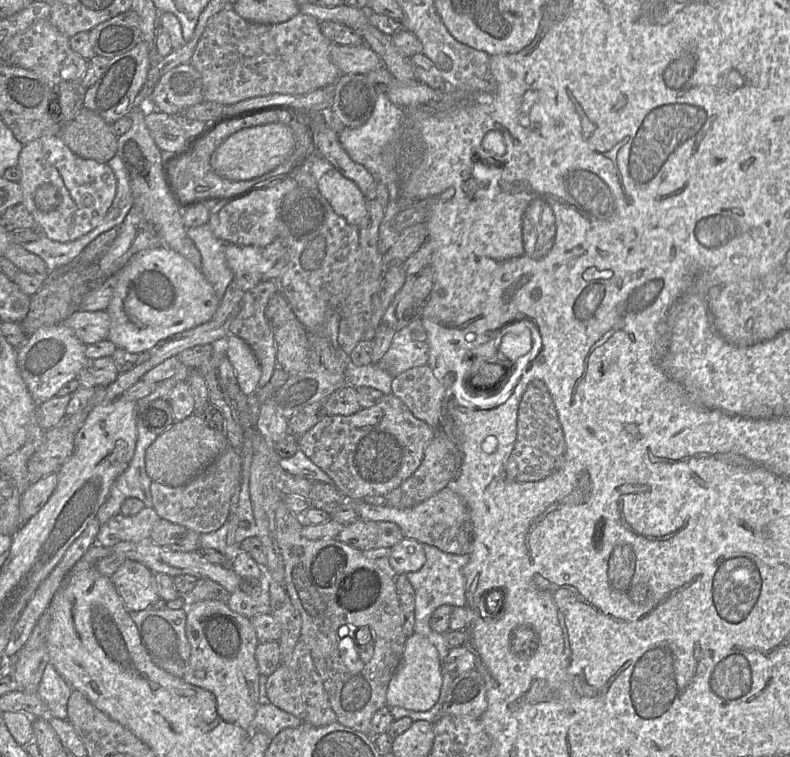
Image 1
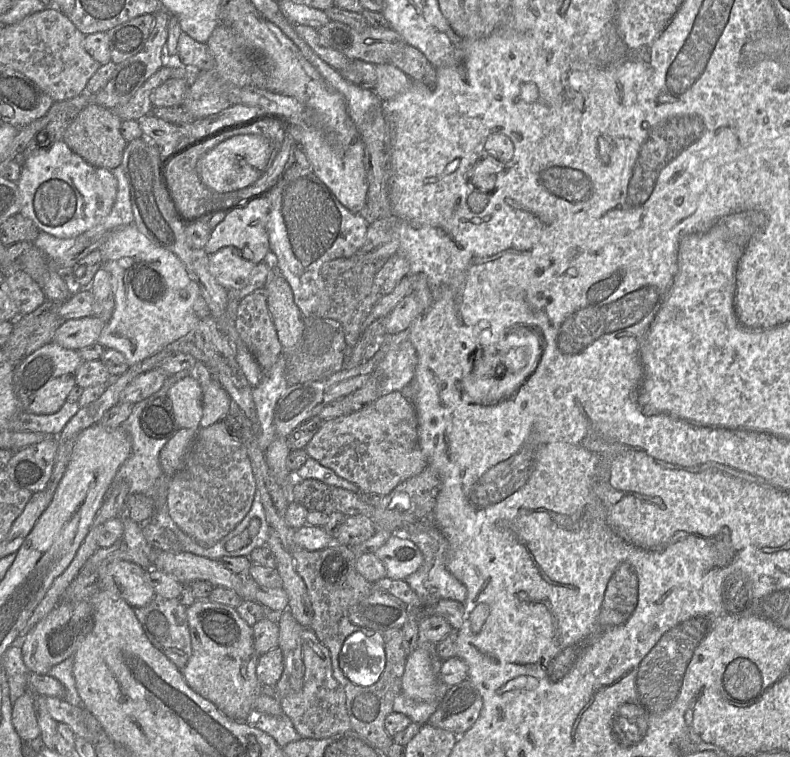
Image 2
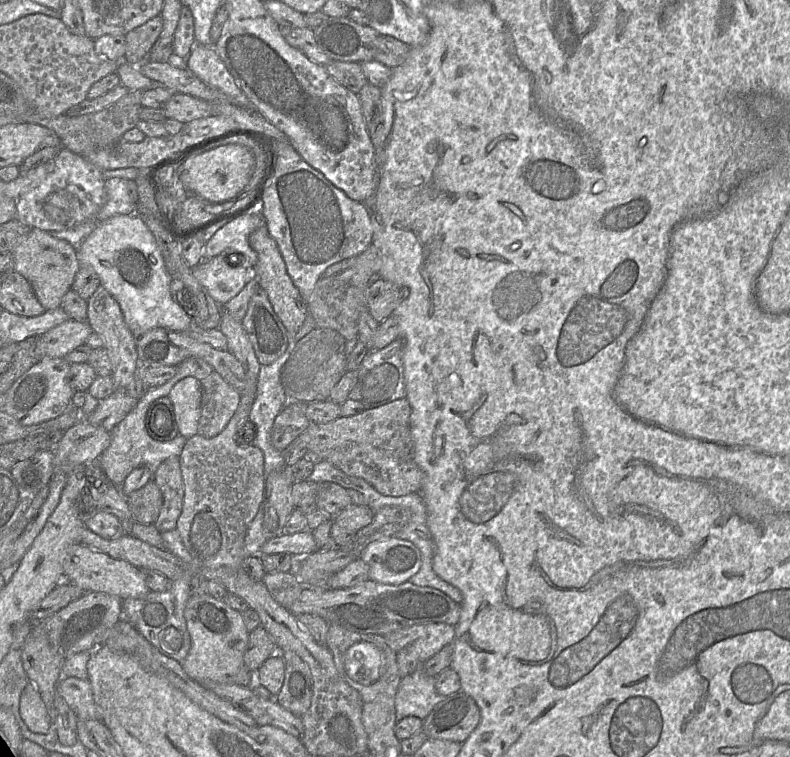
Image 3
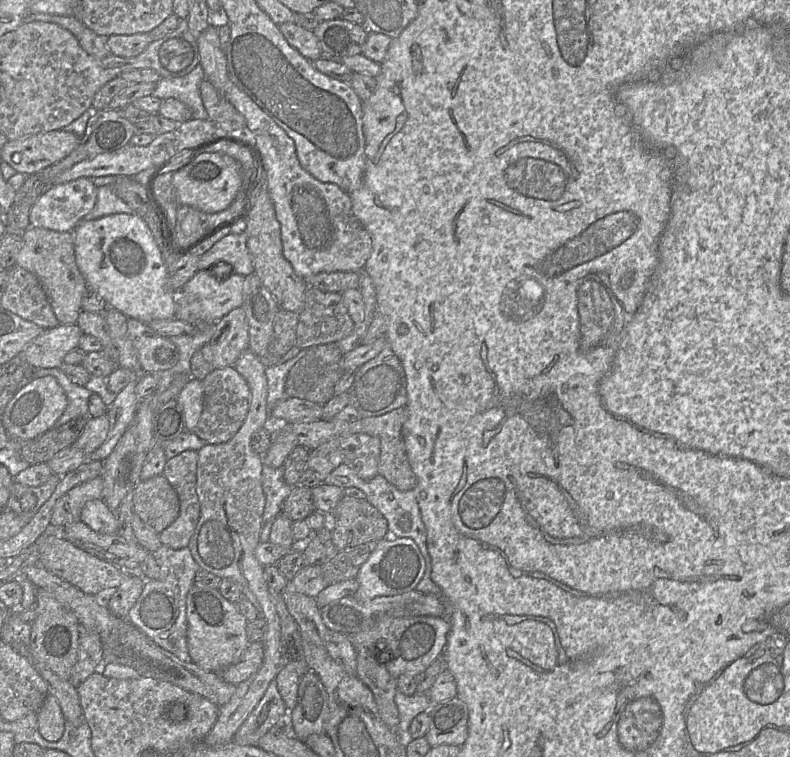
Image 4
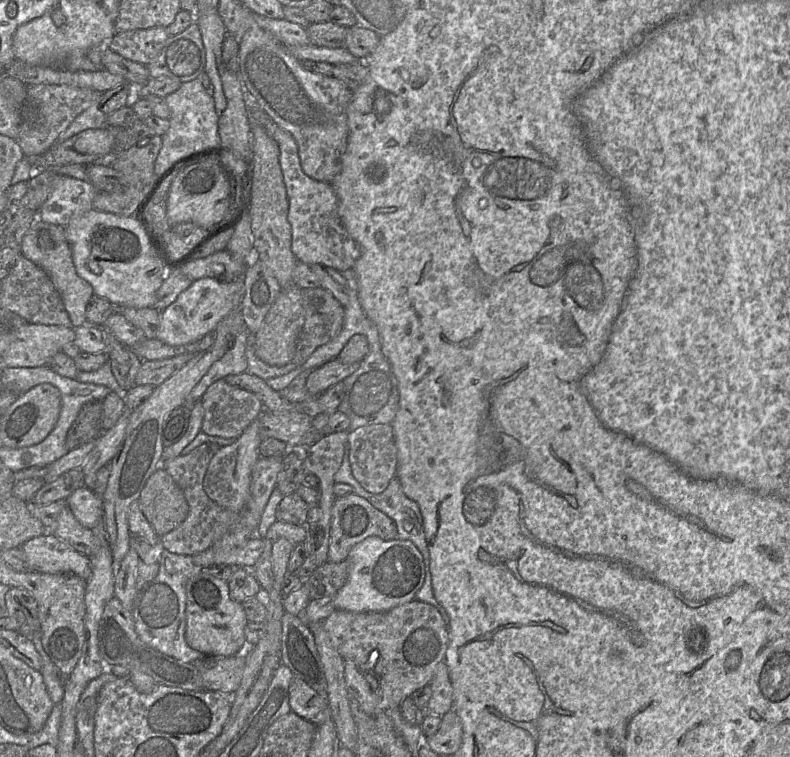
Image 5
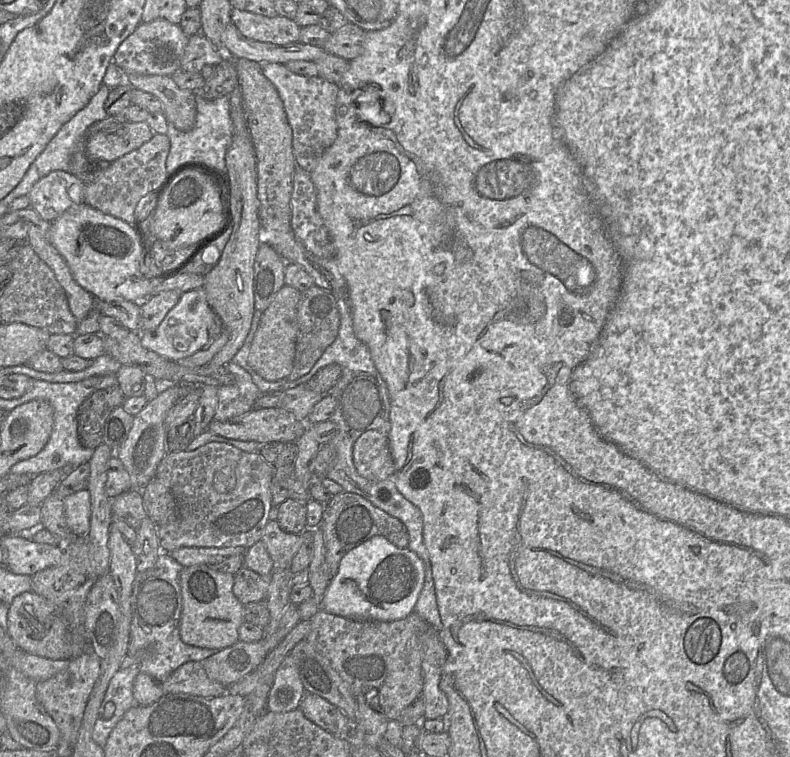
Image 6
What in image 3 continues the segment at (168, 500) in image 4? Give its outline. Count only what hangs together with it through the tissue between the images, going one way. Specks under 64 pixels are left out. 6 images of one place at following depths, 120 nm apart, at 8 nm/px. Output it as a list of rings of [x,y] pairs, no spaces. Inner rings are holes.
[[[150,480],[142,488],[128,496],[128,506],[135,522],[151,525],[159,517],[163,496],[154,480]]]

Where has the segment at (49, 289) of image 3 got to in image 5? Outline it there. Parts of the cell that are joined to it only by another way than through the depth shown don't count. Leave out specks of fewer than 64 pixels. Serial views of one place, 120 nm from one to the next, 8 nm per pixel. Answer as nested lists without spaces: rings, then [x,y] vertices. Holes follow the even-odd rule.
[[[37,218],[23,238],[21,254],[42,268],[51,278],[59,292],[73,328],[87,324],[86,306],[94,295],[92,286],[76,272],[65,227],[44,223]]]

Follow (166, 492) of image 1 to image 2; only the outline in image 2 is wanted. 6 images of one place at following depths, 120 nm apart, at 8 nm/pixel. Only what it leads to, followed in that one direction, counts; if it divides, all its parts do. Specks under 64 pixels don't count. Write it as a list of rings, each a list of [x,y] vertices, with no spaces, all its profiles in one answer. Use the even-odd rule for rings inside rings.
[[[220,421],[197,431],[195,440],[183,468],[170,477],[167,508],[178,528],[199,545],[211,547],[226,537],[248,514],[257,490],[247,451],[240,440],[229,436],[225,424]]]

